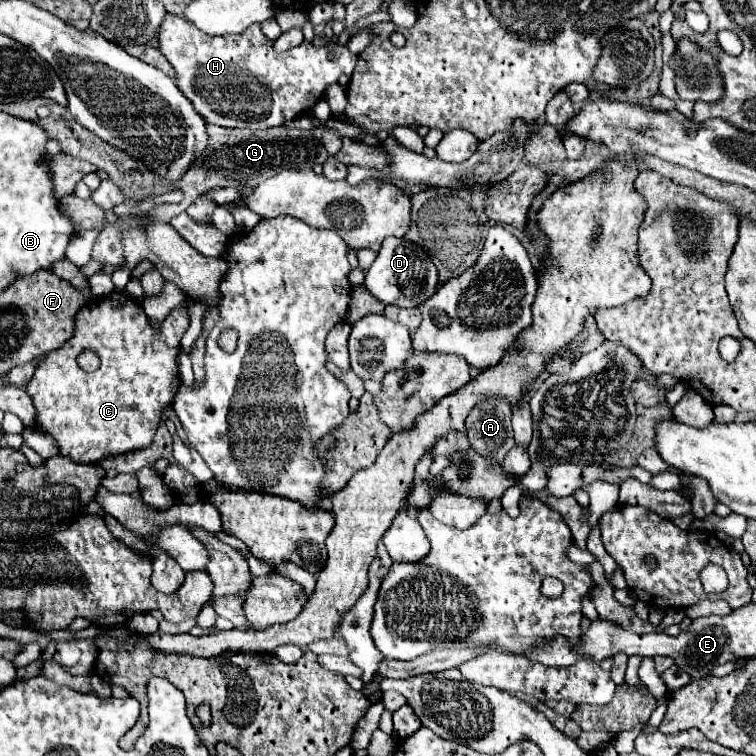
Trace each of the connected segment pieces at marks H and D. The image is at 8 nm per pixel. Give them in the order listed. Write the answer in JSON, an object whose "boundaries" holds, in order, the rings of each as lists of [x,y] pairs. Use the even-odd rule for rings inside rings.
{"boundaries":[[[[165,16],[159,30],[159,48],[165,58],[173,64],[177,72],[177,88],[191,100],[195,110],[211,124],[223,128],[251,128],[263,130],[277,124],[285,124],[299,114],[309,112],[325,94],[327,86],[335,84],[339,76],[351,76],[357,66],[357,56],[347,50],[347,46],[323,46],[313,48],[313,44],[299,44],[299,50],[275,52],[273,40],[265,38],[259,30],[259,24],[249,26],[243,34],[237,36],[209,36],[197,30],[189,20],[177,16]],[[333,52],[333,60],[327,54]]],[[[385,238],[373,266],[365,274],[365,288],[377,300],[399,306],[399,308],[421,306],[429,296],[433,296],[437,286],[439,286],[439,276],[437,276],[435,264],[431,262],[431,258],[427,256],[427,252],[423,248],[419,248],[417,244],[413,244],[405,238]],[[415,282],[417,282],[417,288],[421,284],[421,294],[403,294],[403,288],[407,284],[415,284]]]]}

